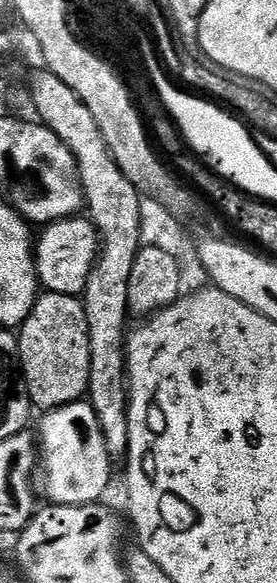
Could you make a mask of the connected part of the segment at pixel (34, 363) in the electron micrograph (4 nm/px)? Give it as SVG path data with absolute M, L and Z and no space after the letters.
M44 293L18 328L18 362L33 408L64 407L85 398L90 377L90 337L83 302L74 295Z

